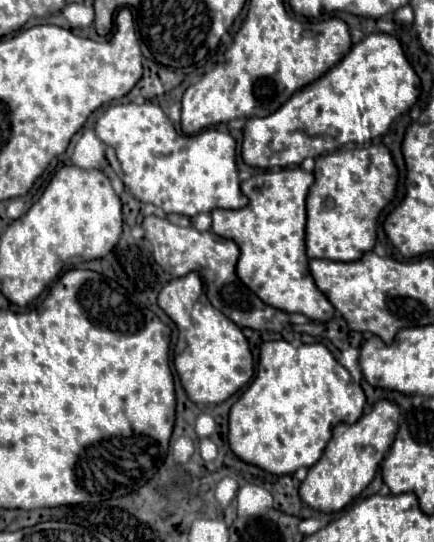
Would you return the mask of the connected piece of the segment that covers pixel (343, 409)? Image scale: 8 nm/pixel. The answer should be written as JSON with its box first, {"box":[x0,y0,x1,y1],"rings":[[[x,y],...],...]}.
{"box":[229,340,365,476],"rings":[[[285,340],[263,342],[259,350],[257,374],[229,412],[229,446],[237,458],[255,464],[275,476],[293,474],[301,466],[313,466],[339,422],[357,422],[365,412],[365,394],[351,374],[335,360],[323,344],[293,346]]]}

